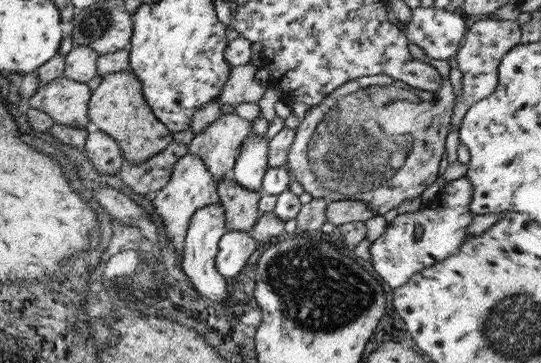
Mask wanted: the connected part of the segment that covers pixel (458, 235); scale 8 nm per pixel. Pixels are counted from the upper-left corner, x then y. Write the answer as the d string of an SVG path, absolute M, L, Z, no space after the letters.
M465 177L440 181L440 189L425 205L416 211L397 214L386 224L386 228L369 246L370 269L391 288L402 286L412 275L438 261L443 261L458 251L468 237L467 227L471 223L470 201L473 185Z

